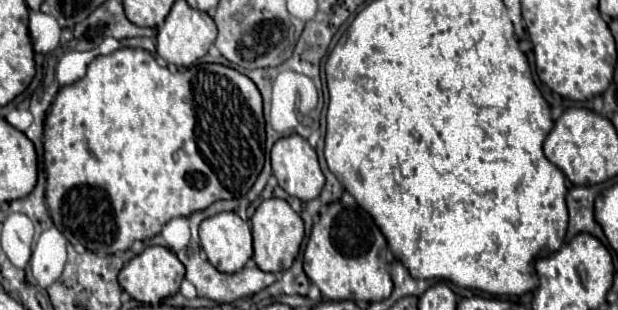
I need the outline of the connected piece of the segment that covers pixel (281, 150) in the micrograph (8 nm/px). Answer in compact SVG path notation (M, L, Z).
M298 134L280 138L274 144L272 170L280 188L302 202L318 198L324 188L324 174L318 166L318 156Z

